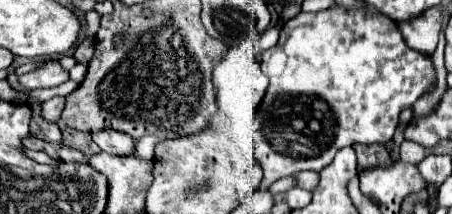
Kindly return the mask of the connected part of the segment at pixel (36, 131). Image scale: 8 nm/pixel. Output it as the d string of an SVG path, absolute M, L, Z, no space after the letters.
M41 103L31 106L32 119L30 122L30 133L32 136L46 142L62 142L62 133L56 123L47 122L41 116Z

